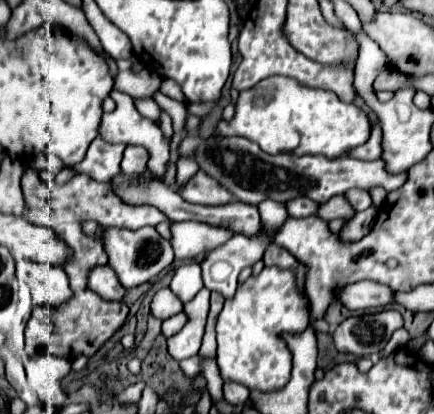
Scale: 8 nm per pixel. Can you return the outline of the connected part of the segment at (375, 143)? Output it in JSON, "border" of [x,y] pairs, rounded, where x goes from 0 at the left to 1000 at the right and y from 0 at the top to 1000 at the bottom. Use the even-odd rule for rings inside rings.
{"border":[[[873,295],[855,304],[855,324],[850,324],[850,343],[813,357],[804,367],[804,377],[827,382],[827,386],[869,386],[882,372],[882,353],[878,353],[878,304]]]}

